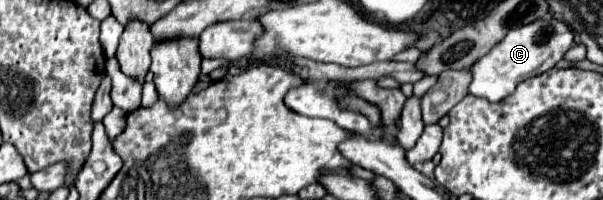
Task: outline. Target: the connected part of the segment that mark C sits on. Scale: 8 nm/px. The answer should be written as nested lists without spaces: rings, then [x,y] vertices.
[[[546,18],[546,20],[538,20],[526,26],[514,28],[486,56],[474,62],[474,66],[470,68],[472,82],[468,86],[468,94],[486,98],[488,102],[498,102],[506,98],[508,94],[512,94],[516,86],[524,82],[526,78],[538,76],[554,68],[570,50],[572,42],[574,42],[572,30],[564,22],[554,20],[554,18]]]

